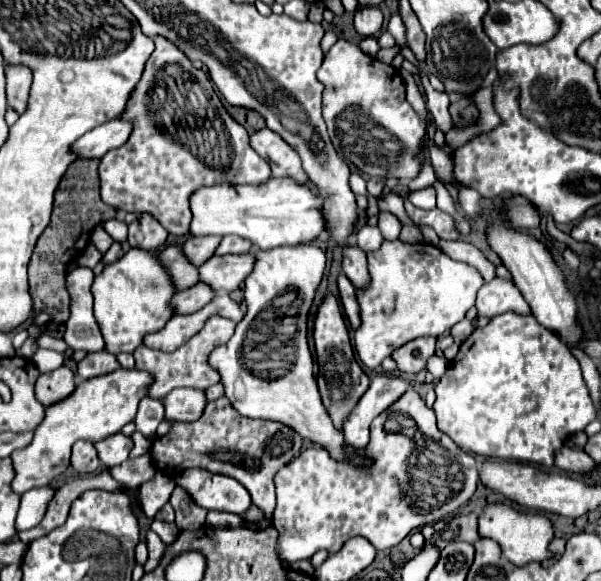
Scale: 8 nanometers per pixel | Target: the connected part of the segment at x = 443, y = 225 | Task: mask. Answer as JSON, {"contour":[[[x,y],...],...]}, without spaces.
{"contour":[[[404,199],[406,205],[406,213],[408,217],[416,223],[416,225],[428,225],[432,227],[440,239],[460,239],[460,235],[454,229],[454,221],[448,213],[440,211],[440,209],[432,209],[432,211],[422,211],[418,207],[414,207],[408,199]]]}

